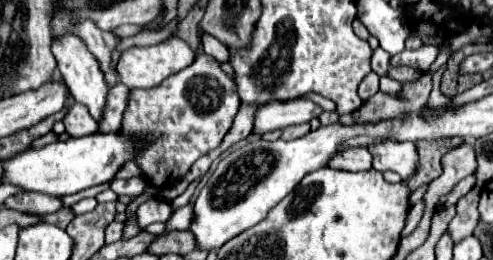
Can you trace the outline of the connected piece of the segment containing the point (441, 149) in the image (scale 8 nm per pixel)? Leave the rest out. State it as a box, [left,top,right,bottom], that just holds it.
[406,138,462,190]

